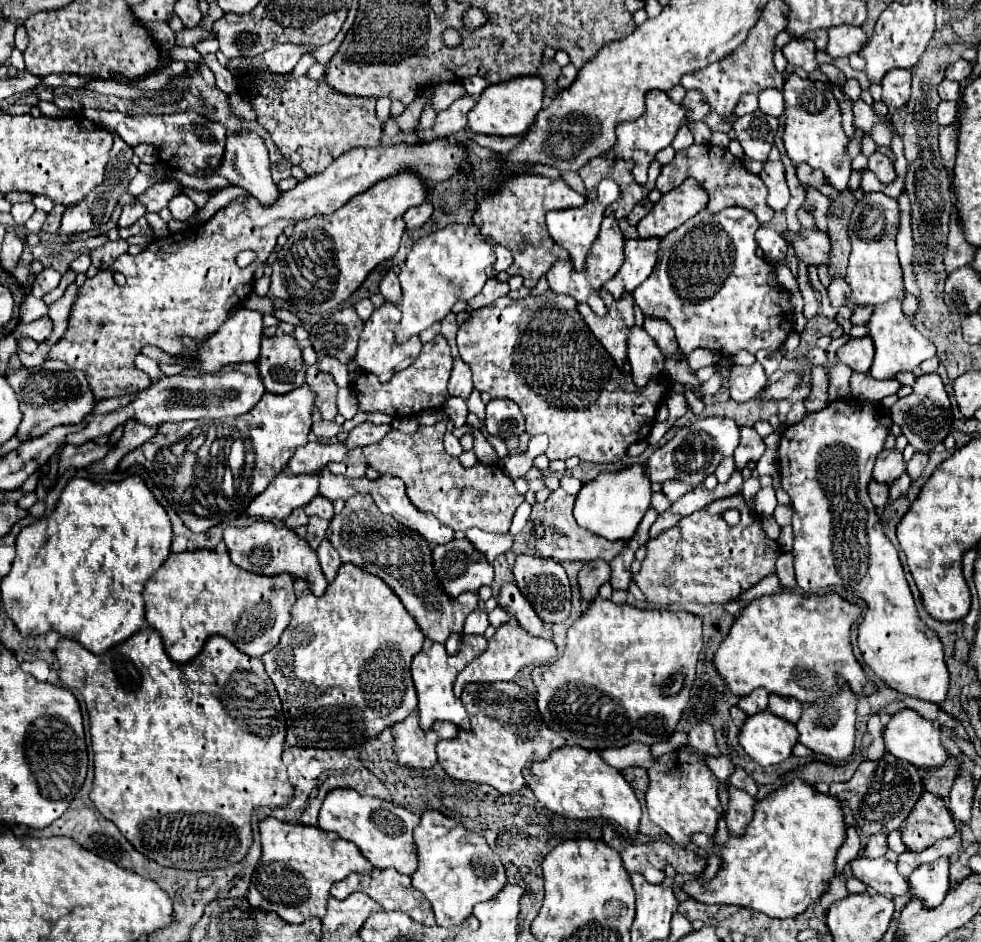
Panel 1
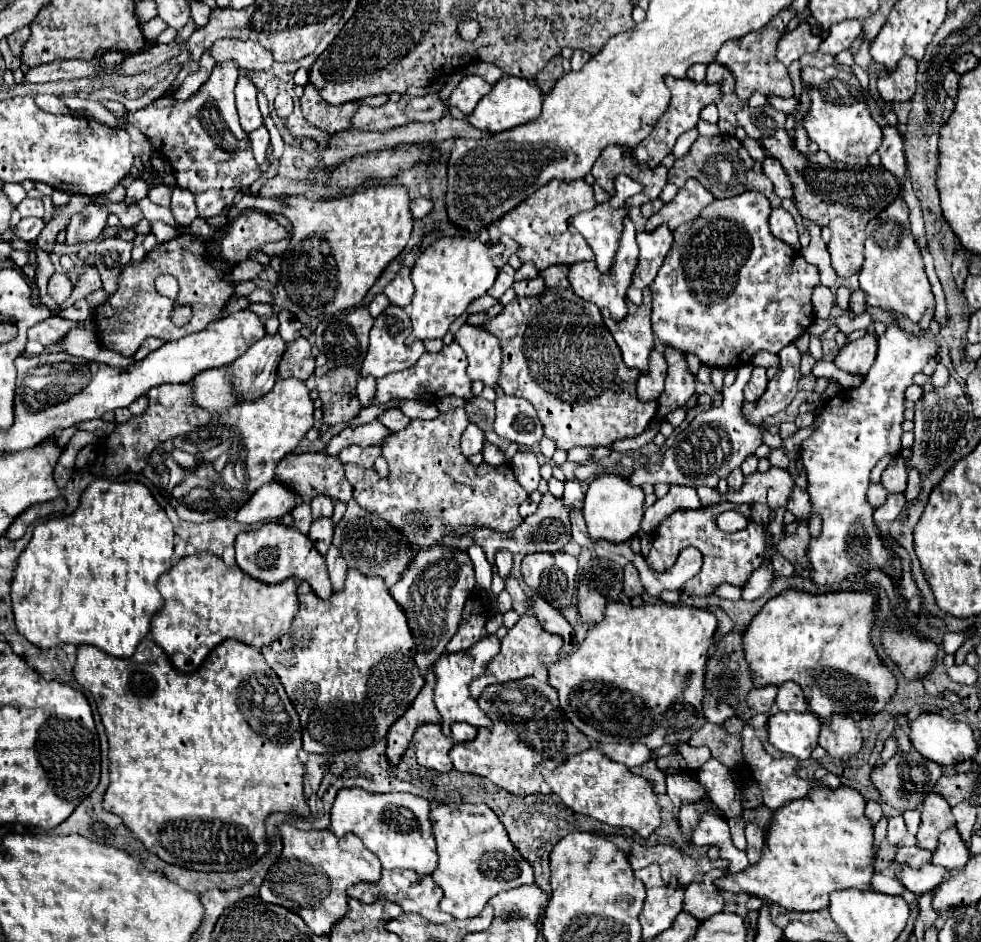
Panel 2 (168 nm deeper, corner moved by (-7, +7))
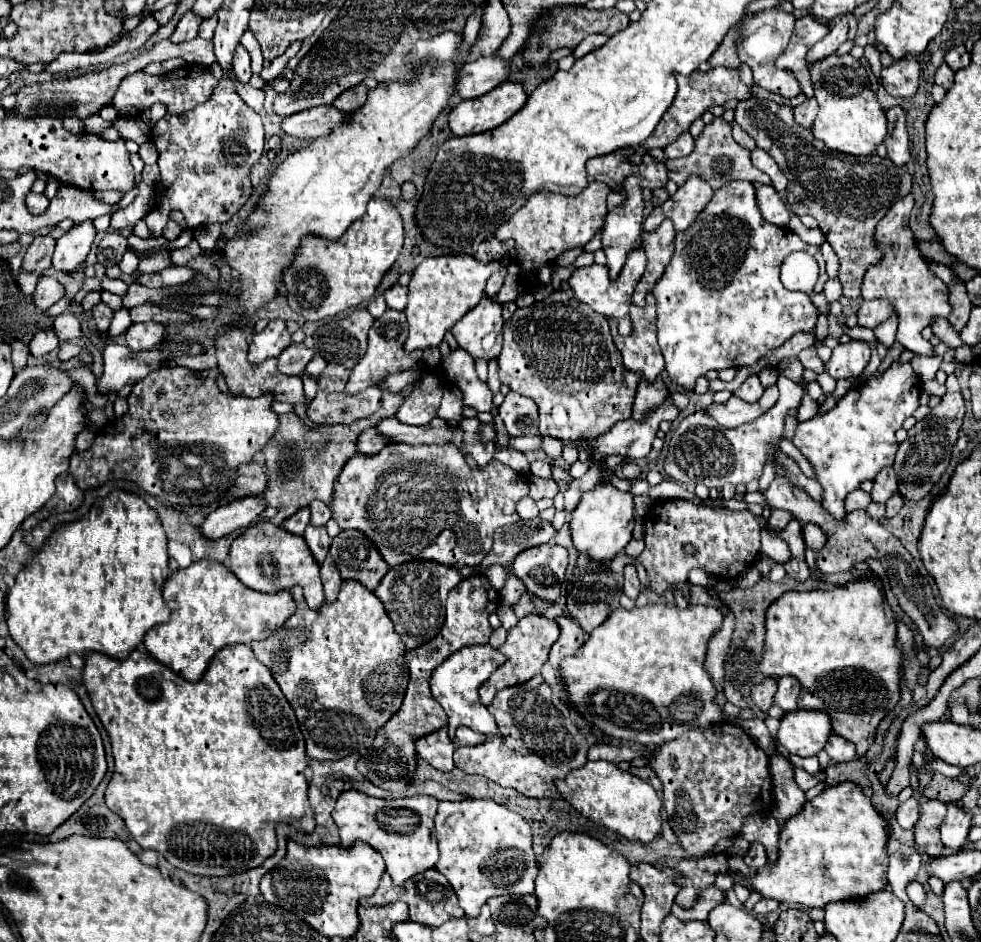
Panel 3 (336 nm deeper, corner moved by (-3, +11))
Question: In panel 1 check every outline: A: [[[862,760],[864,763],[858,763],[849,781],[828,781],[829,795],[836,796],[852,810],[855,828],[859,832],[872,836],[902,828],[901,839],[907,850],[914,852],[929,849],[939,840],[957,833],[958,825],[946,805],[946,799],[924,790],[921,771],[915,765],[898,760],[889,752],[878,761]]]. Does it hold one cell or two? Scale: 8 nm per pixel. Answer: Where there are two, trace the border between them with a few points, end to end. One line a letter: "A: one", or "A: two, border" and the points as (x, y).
A: two, border (924, 790), (905, 819), (902, 828)

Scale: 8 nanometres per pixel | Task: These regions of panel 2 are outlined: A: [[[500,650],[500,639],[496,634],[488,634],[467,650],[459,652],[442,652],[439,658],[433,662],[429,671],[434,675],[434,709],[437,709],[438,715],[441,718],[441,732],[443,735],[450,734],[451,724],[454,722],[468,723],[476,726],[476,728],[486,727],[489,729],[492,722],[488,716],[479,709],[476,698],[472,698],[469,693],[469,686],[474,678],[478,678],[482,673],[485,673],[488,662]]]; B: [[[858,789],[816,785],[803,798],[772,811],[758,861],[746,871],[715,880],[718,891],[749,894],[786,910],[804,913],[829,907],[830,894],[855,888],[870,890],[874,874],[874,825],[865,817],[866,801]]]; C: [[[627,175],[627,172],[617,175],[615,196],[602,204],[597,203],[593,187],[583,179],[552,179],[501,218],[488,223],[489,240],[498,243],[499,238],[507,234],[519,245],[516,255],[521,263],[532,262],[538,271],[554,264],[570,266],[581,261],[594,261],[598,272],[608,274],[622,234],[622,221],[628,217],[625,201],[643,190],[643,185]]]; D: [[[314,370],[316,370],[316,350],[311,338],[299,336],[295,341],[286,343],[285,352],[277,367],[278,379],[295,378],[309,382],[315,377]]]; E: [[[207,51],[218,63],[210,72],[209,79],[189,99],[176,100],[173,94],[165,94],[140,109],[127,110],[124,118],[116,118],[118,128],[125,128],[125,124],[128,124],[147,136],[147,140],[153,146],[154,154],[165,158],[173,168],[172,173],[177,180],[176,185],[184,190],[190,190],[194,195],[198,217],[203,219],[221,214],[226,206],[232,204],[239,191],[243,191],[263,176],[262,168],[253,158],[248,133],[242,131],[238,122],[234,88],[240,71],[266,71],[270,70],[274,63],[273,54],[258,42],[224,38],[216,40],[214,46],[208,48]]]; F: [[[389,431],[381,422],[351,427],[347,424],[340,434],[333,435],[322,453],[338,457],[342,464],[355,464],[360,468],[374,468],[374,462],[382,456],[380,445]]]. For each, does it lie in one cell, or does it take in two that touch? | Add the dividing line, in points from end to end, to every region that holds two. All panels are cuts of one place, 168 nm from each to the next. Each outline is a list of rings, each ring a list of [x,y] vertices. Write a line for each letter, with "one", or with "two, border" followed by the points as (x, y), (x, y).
A: one
B: one
C: two, border (597, 203), (588, 210), (574, 213), (567, 220), (588, 245), (593, 253), (594, 260)
D: one
E: two, border (218, 63), (231, 60), (240, 70)
F: two, border (379, 445), (361, 447), (354, 444), (344, 448), (338, 456)

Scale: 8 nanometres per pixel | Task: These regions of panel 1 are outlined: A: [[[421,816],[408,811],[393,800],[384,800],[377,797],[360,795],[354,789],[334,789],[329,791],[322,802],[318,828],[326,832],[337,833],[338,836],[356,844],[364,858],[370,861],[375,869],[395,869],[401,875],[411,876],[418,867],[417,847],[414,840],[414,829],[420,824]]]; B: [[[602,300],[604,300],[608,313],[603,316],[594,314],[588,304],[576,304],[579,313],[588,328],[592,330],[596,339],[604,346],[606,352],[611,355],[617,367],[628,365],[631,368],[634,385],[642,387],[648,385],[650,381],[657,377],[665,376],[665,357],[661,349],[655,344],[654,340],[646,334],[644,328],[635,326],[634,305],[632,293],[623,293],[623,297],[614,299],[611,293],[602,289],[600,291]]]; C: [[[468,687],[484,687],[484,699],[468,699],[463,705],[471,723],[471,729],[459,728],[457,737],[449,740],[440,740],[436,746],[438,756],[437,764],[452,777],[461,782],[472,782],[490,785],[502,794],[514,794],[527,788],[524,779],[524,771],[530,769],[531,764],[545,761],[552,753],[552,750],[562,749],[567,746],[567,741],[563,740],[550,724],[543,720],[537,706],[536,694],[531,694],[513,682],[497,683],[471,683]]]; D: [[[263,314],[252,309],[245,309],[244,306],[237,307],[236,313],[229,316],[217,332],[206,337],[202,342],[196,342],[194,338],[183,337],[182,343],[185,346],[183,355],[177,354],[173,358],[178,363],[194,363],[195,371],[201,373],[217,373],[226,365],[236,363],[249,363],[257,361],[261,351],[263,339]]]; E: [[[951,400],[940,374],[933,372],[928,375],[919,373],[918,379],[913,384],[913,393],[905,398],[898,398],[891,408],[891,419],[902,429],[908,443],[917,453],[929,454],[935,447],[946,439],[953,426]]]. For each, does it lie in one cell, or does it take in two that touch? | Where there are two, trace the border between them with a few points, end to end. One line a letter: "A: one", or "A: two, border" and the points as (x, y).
A: one
B: two, border (634, 325), (626, 337), (628, 364)
C: one
D: one
E: one

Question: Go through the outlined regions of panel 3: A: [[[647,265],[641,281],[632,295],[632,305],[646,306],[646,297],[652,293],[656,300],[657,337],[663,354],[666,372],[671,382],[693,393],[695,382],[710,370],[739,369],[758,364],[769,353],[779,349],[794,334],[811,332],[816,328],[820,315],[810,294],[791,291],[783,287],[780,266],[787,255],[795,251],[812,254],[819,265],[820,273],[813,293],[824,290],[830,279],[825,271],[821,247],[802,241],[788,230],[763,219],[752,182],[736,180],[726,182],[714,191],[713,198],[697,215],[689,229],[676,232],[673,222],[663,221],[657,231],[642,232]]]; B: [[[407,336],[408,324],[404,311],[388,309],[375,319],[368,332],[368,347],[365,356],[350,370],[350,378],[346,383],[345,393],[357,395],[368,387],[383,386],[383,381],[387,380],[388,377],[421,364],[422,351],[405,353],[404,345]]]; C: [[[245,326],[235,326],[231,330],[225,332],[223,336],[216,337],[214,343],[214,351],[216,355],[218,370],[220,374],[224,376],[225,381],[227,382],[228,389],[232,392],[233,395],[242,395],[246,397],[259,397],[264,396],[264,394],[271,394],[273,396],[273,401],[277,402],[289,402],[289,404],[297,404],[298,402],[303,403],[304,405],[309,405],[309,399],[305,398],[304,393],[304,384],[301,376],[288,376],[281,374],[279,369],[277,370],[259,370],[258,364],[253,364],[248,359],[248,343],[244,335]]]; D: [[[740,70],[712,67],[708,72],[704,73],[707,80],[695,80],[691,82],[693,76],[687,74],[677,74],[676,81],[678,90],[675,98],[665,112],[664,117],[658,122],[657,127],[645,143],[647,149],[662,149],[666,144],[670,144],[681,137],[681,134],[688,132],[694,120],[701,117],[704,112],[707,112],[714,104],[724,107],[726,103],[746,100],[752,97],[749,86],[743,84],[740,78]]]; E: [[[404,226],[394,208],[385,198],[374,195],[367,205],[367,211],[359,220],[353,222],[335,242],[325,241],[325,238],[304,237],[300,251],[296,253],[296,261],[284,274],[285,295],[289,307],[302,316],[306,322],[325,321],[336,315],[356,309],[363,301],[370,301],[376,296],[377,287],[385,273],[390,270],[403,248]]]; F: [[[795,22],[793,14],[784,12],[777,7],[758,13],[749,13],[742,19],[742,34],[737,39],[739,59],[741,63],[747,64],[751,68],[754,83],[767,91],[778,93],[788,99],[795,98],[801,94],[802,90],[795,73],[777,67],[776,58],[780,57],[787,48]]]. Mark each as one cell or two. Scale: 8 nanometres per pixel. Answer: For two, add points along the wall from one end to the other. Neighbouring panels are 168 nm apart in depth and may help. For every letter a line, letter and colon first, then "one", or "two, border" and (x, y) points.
A: two, border (676, 232), (670, 261), (664, 267), (652, 292)
B: one
C: one
D: one
E: one
F: one

